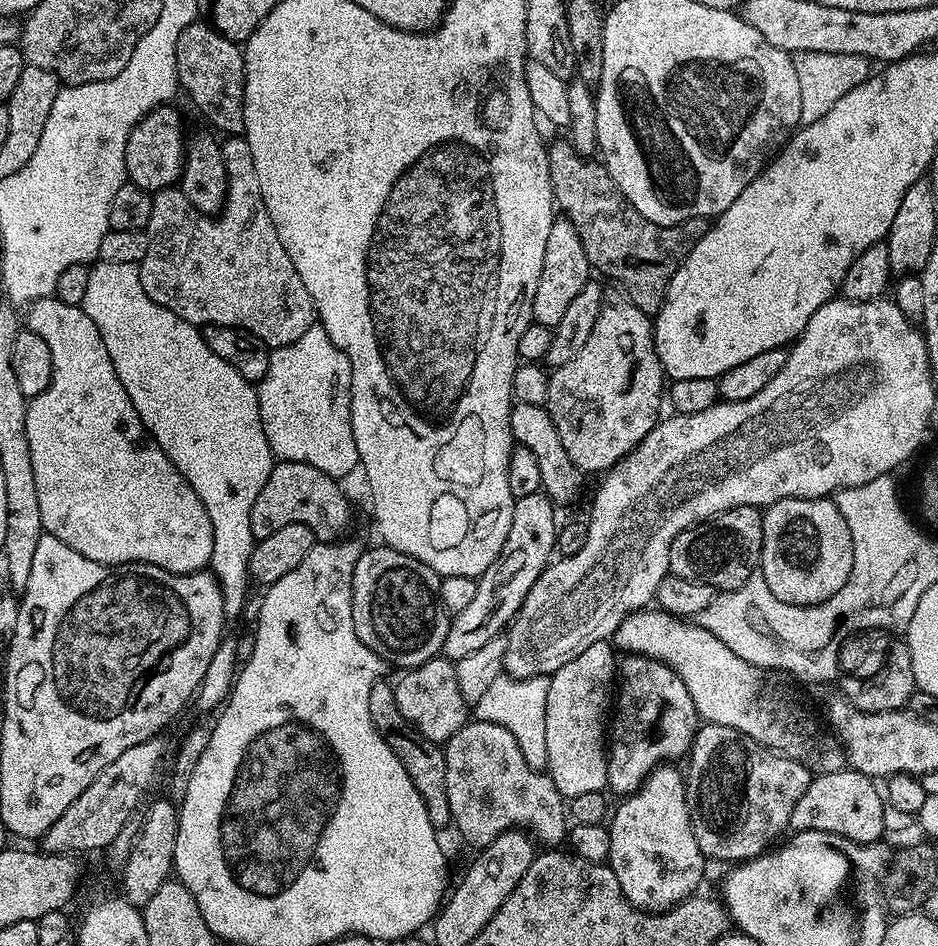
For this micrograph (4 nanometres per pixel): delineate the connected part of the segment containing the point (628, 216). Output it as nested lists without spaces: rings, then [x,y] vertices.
[[[561,138],[547,145],[548,150],[548,169],[550,170],[550,182],[552,183],[552,194],[555,203],[560,208],[563,215],[578,230],[578,238],[582,238],[582,250],[586,250],[586,258],[593,269],[596,268],[604,276],[609,276],[618,287],[621,288],[623,295],[638,310],[655,314],[659,312],[664,295],[668,289],[668,283],[673,274],[678,270],[680,261],[687,256],[689,250],[706,234],[710,226],[709,221],[702,216],[695,216],[681,224],[674,226],[662,226],[642,218],[634,206],[612,183],[610,174],[604,168],[599,159],[582,156],[574,150],[574,146],[567,139]]]

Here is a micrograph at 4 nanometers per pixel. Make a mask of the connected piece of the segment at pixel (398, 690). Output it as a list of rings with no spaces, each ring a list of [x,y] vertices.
[[[438,655],[422,666],[407,669],[401,676],[404,677],[394,684],[394,702],[398,702],[398,710],[402,718],[406,718],[406,722],[410,722],[413,728],[418,730],[418,734],[422,734],[422,738],[443,745],[458,730],[462,730],[464,724],[469,723],[470,705],[462,698],[462,690],[458,690],[458,674],[453,661]]]

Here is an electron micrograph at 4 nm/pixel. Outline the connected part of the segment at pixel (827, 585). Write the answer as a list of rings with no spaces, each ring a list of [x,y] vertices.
[[[831,499],[779,500],[763,509],[764,537],[758,571],[764,576],[764,584],[770,586],[774,598],[794,606],[821,604],[850,578],[854,562],[854,546],[850,538],[850,526]]]

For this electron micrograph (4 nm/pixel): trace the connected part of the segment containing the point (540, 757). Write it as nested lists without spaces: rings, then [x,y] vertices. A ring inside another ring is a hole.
[[[501,674],[494,678],[493,684],[478,698],[474,705],[474,716],[477,720],[489,720],[498,726],[506,726],[522,750],[522,758],[532,768],[547,769],[546,758],[546,690],[550,690],[550,679],[546,676],[535,676],[525,680],[516,680],[513,676]]]

